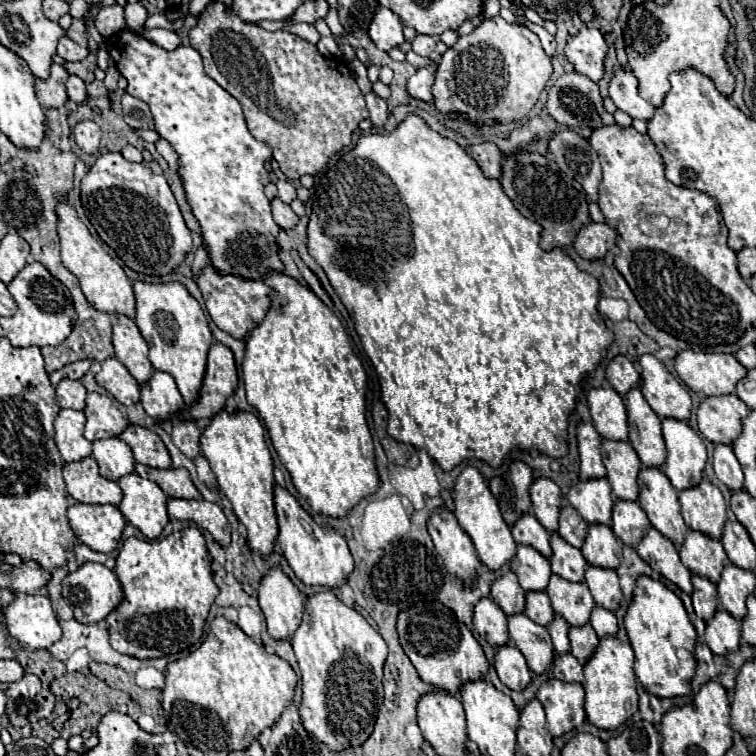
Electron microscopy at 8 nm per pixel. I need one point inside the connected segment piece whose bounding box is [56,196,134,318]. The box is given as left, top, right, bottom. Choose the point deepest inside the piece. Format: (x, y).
(102, 280)

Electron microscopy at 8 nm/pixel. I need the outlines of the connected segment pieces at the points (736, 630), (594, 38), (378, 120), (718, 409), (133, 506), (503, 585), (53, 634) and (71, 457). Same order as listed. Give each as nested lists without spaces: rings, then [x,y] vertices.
[[[716,610],[716,614],[706,622],[706,644],[714,654],[728,654],[740,646],[740,626],[728,610]]]
[[[586,26],[568,40],[564,54],[576,72],[598,82],[604,76],[606,50],[608,46],[606,46],[602,32],[598,28]]]
[[[368,92],[366,94],[366,104],[368,104],[368,110],[370,110],[370,120],[374,126],[384,126],[386,124],[386,118],[388,118],[388,108],[386,108],[386,100],[380,98],[378,94],[374,92]]]
[[[736,394],[708,396],[698,408],[698,428],[714,444],[732,444],[748,412],[750,408]]]
[[[136,472],[126,474],[118,480],[124,500],[120,502],[120,512],[126,520],[136,526],[146,538],[158,538],[168,524],[166,500],[168,496],[162,488],[146,478],[140,478]]]
[[[512,570],[492,582],[490,596],[504,610],[504,614],[508,614],[508,616],[512,612],[524,612],[526,592],[522,590],[522,586],[518,582],[518,576]]]
[[[16,596],[4,618],[10,636],[26,650],[44,650],[62,638],[62,628],[48,596]]]
[[[62,410],[54,422],[54,440],[64,462],[76,462],[92,454],[92,442],[84,438],[84,412]]]

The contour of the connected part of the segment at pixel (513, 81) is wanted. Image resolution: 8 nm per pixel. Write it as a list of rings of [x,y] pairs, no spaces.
[[[494,16],[494,18],[486,18],[472,34],[460,36],[458,42],[452,48],[448,48],[448,52],[442,56],[438,64],[432,94],[434,94],[434,104],[442,114],[462,112],[466,118],[482,124],[512,122],[512,120],[522,120],[534,108],[550,76],[552,76],[552,60],[544,52],[540,38],[526,26],[510,24],[502,16]]]

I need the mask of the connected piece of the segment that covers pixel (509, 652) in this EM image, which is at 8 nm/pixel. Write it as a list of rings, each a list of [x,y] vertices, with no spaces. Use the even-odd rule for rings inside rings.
[[[508,642],[496,650],[494,668],[502,684],[506,684],[512,690],[524,690],[530,682],[530,668],[526,664],[526,658],[516,648],[516,644]]]

